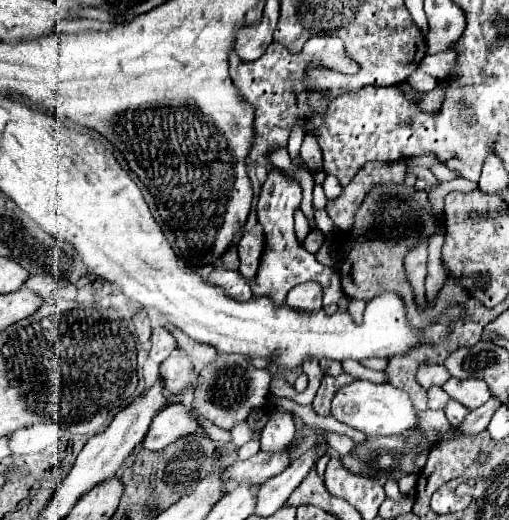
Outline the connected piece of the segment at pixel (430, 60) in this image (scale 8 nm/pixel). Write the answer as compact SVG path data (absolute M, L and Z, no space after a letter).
M449 48L435 55L427 54L419 67L428 75L445 79L451 68L455 68L457 58L459 58L459 54L455 54L455 50Z

